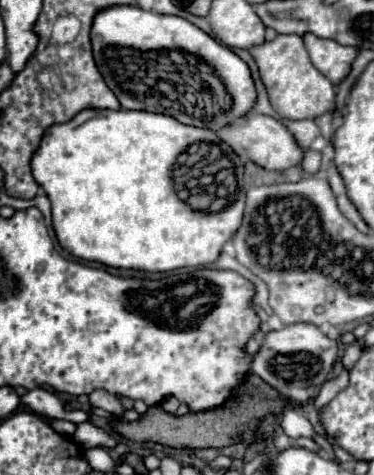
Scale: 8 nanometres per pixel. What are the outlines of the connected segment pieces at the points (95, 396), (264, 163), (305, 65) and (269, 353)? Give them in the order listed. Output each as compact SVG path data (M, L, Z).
M102 389L90 393L90 405L102 407L102 409L106 409L106 411L112 413L112 415L122 415L122 413L124 413L118 397L116 397L116 395L110 395L108 391L102 391Z
M248 111L242 119L234 119L234 123L228 123L226 127L222 127L222 131L216 131L216 135L224 143L228 143L242 159L250 159L264 169L274 169L274 171L288 169L292 165L298 165L304 155L304 151L298 147L290 131L280 121L268 115L260 115L256 111Z
M276 35L274 41L266 41L250 49L260 79L266 87L270 105L284 119L316 119L328 113L334 105L334 85L310 63L302 37L298 35Z
M294 323L286 325L278 331L270 331L264 335L260 351L252 357L252 373L256 373L262 381L282 391L282 387L292 389L318 389L332 377L332 367L338 361L338 343L328 339L316 325L312 323Z

